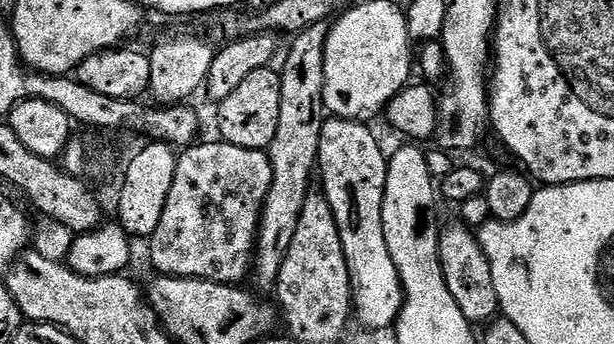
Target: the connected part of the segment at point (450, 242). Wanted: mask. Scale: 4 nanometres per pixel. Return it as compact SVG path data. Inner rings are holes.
M464 223L444 226L441 229L439 239L439 259L443 267L443 279L447 291L451 291L451 299L463 311L463 315L474 327L484 327L498 316L499 306L495 295L495 281L491 279L489 260L481 245L477 241L477 235Z

